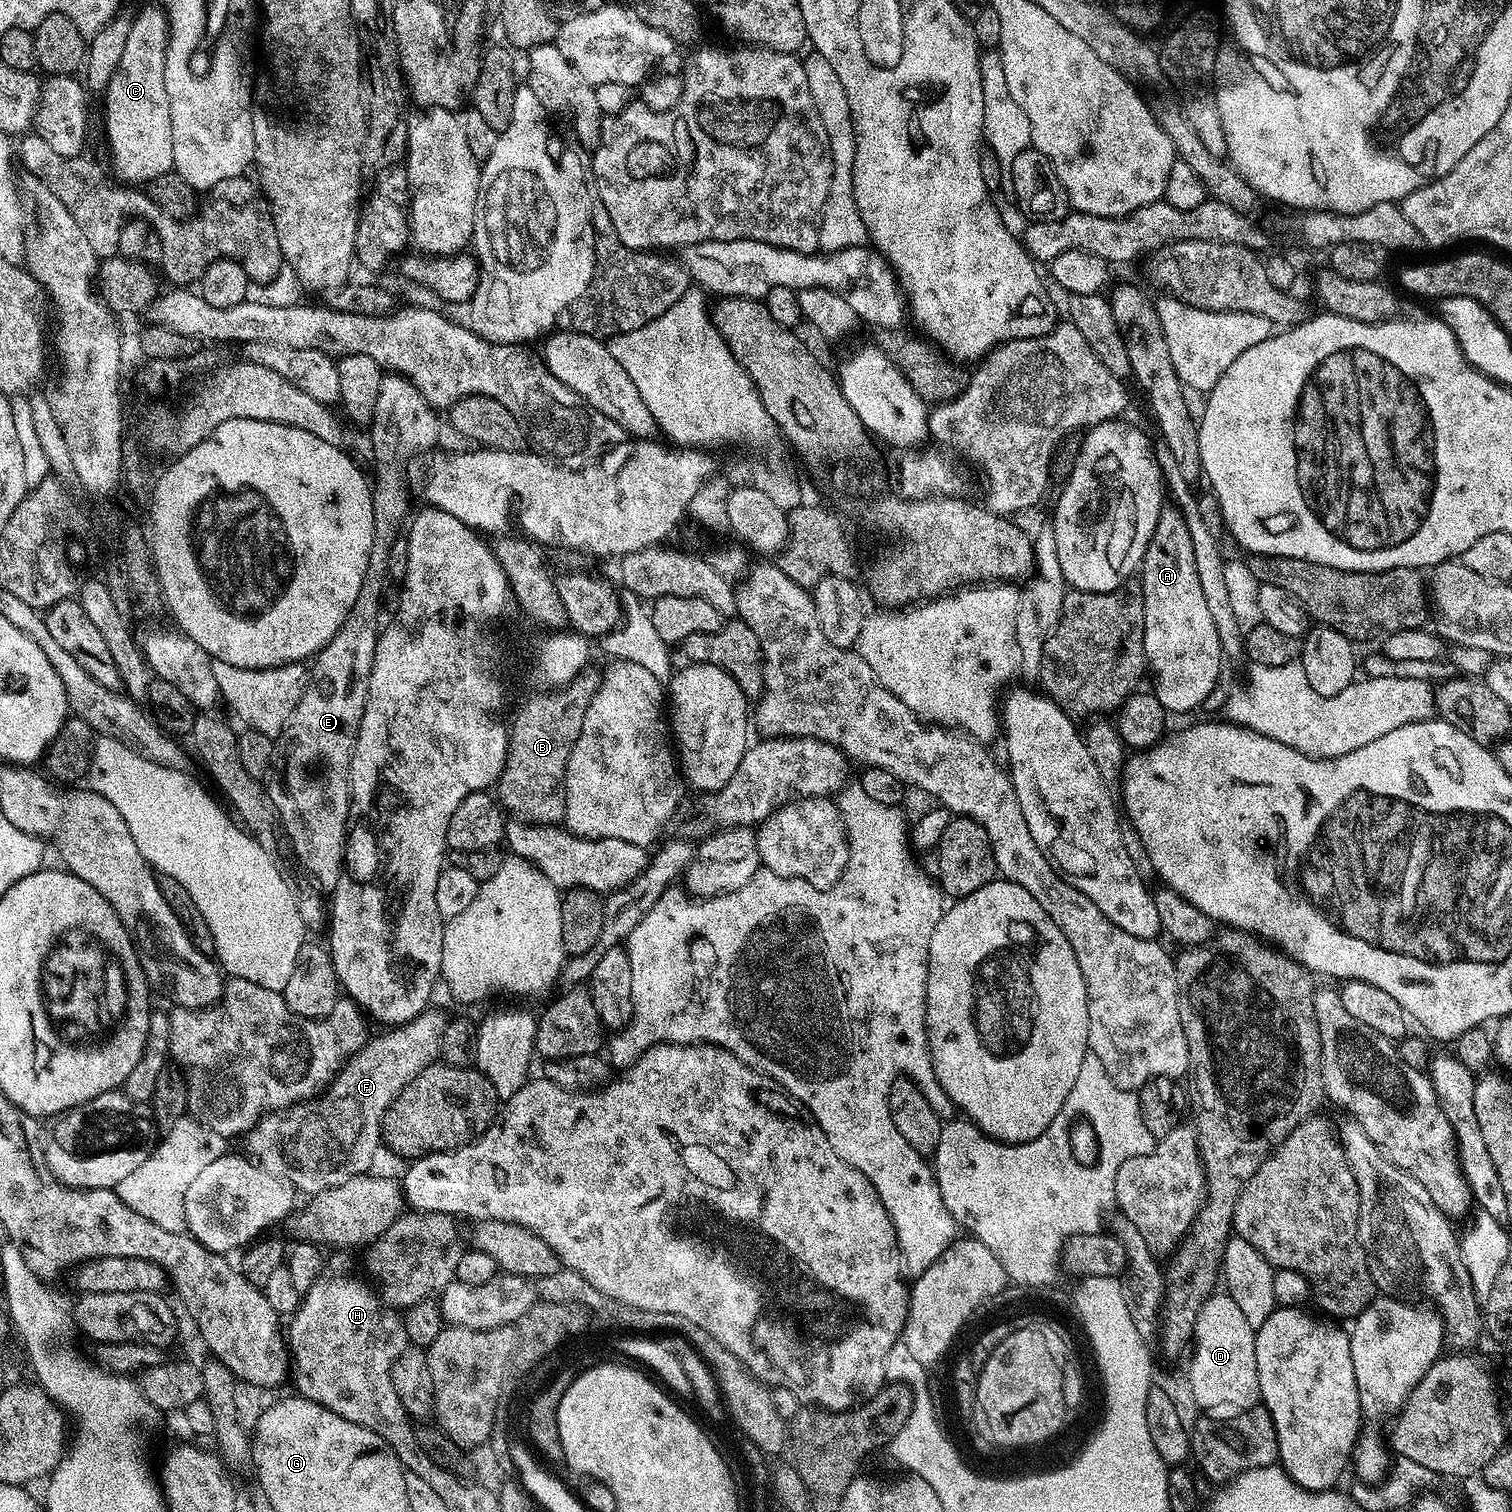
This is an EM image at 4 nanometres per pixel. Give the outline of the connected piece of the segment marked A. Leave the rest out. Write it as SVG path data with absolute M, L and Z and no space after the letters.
M1172 504L1160 509L1158 525L1140 567L1141 574L1143 648L1147 667L1157 676L1156 697L1167 713L1190 712L1215 690L1224 655L1202 594L1188 526L1179 509Z

